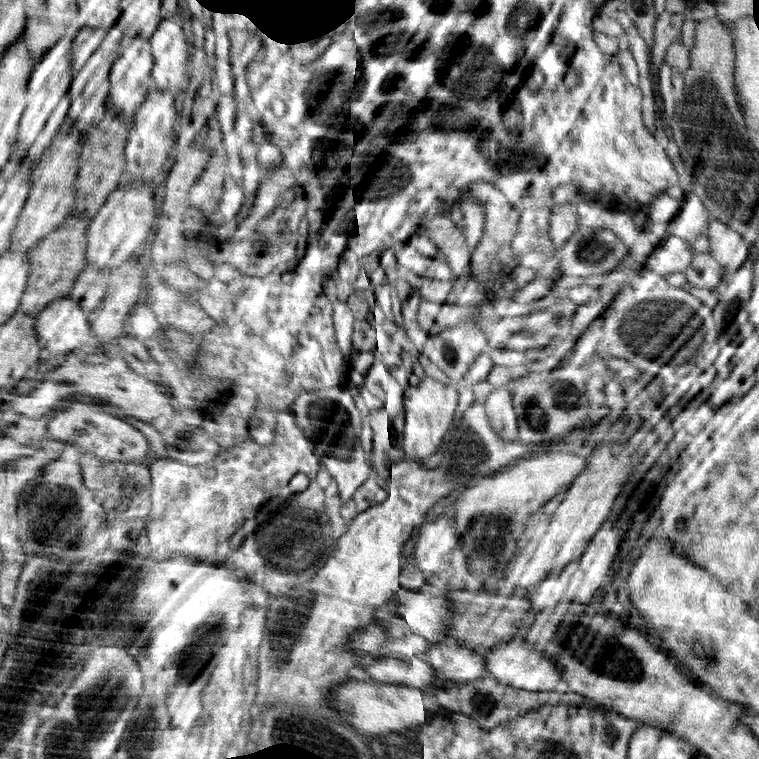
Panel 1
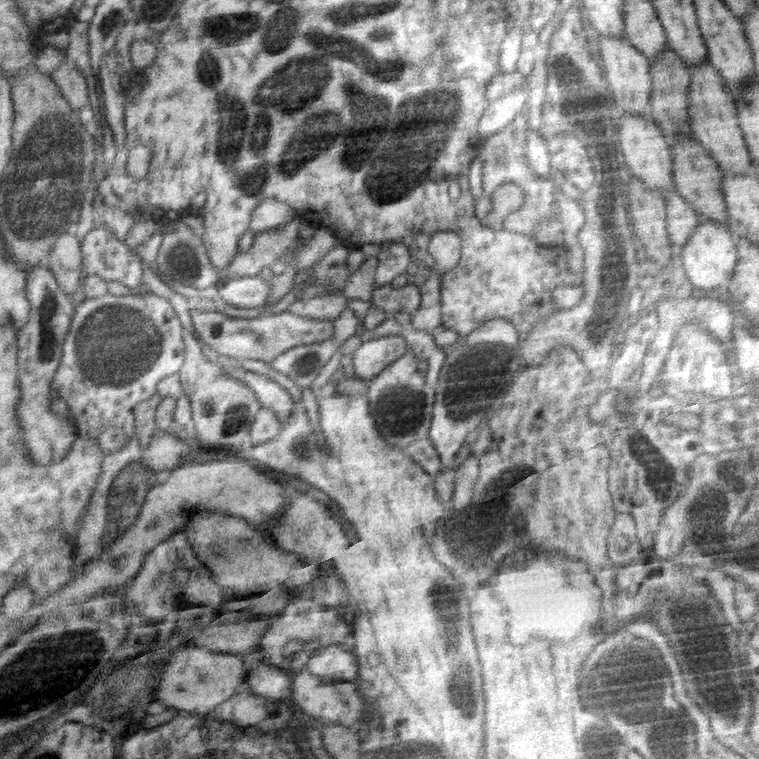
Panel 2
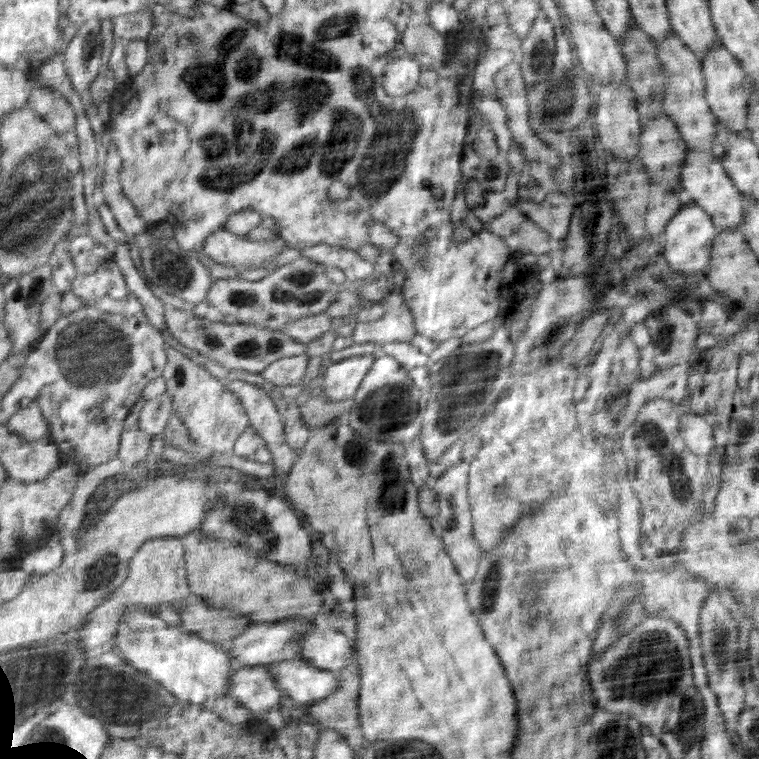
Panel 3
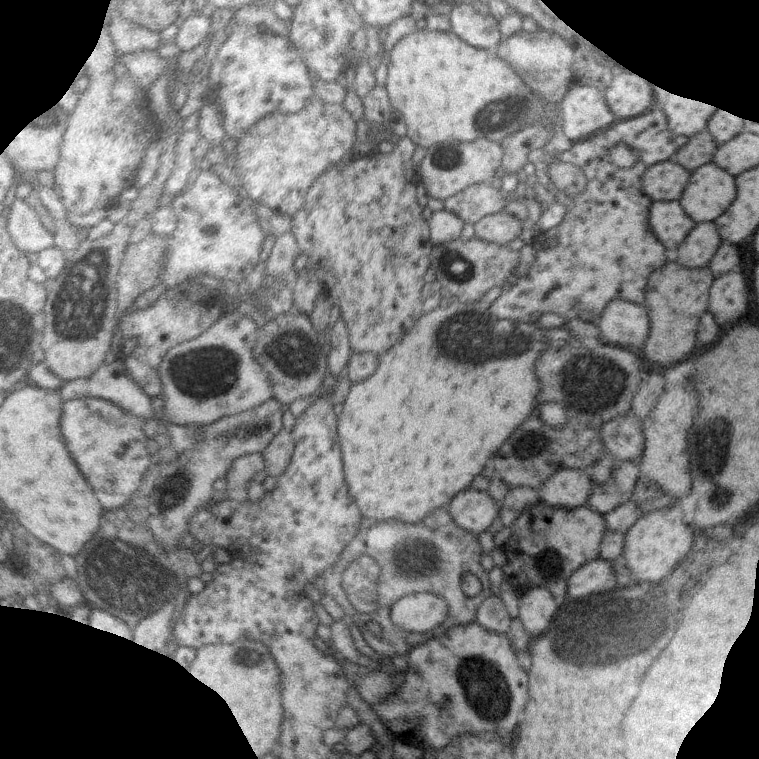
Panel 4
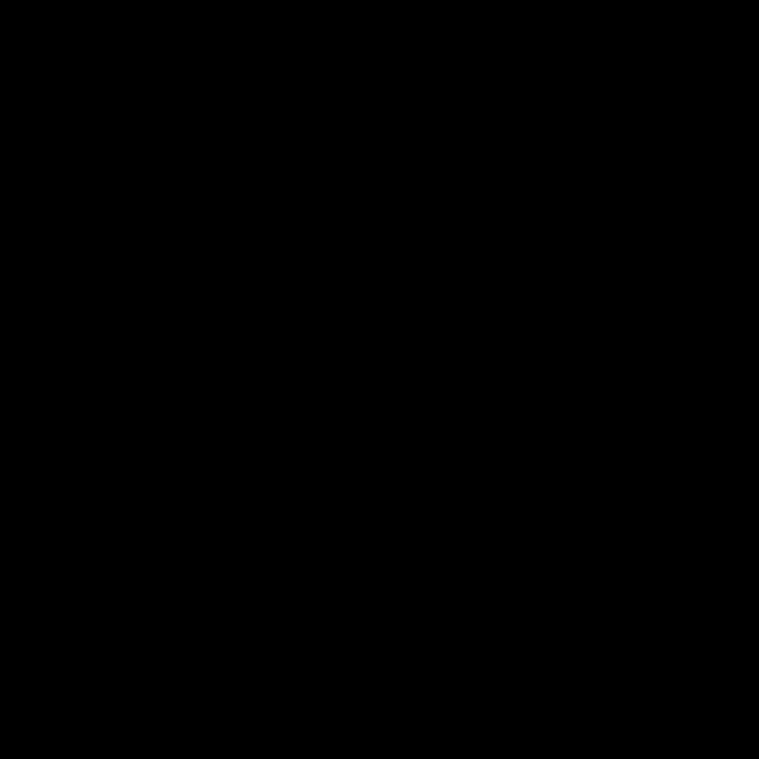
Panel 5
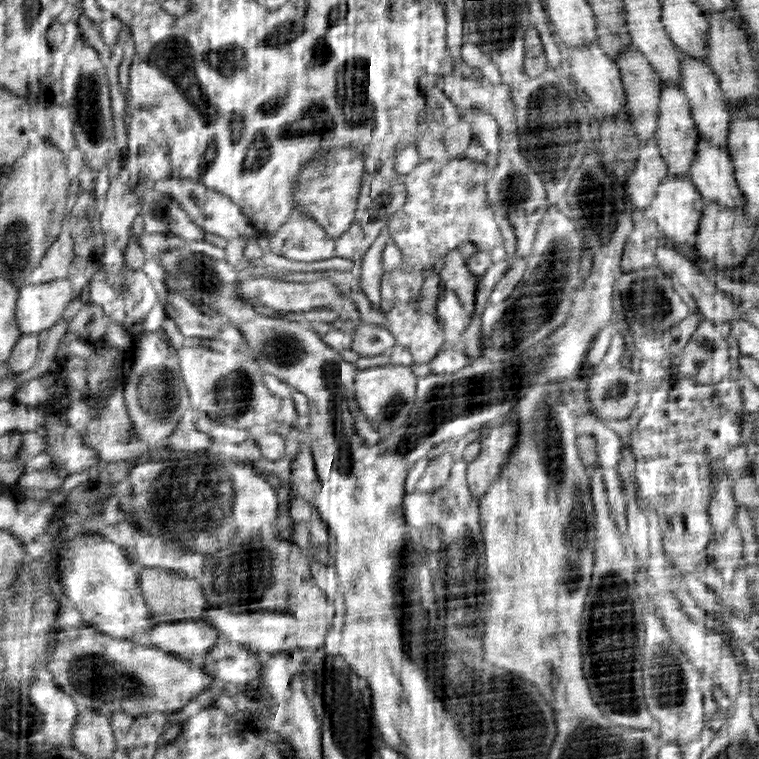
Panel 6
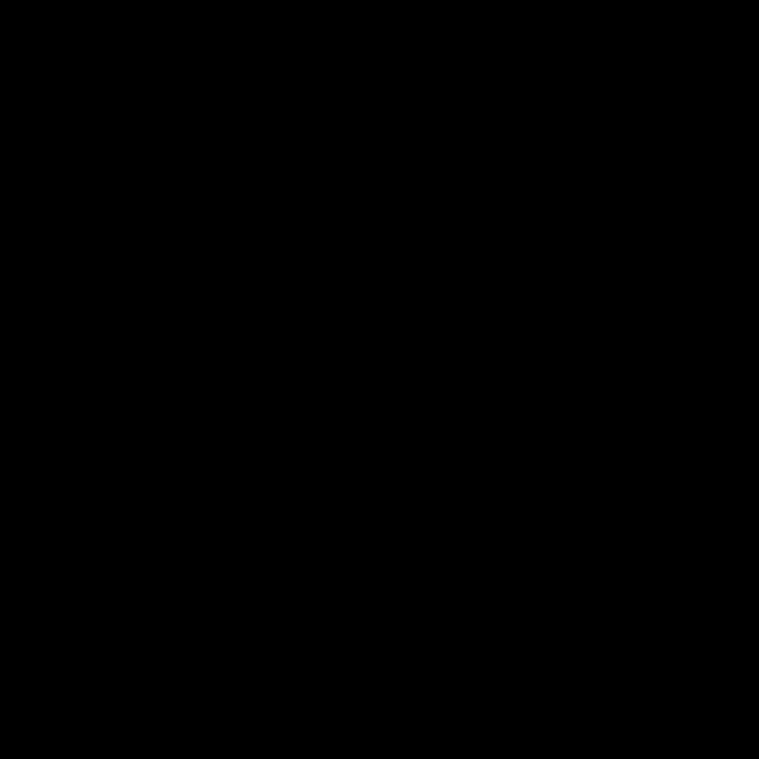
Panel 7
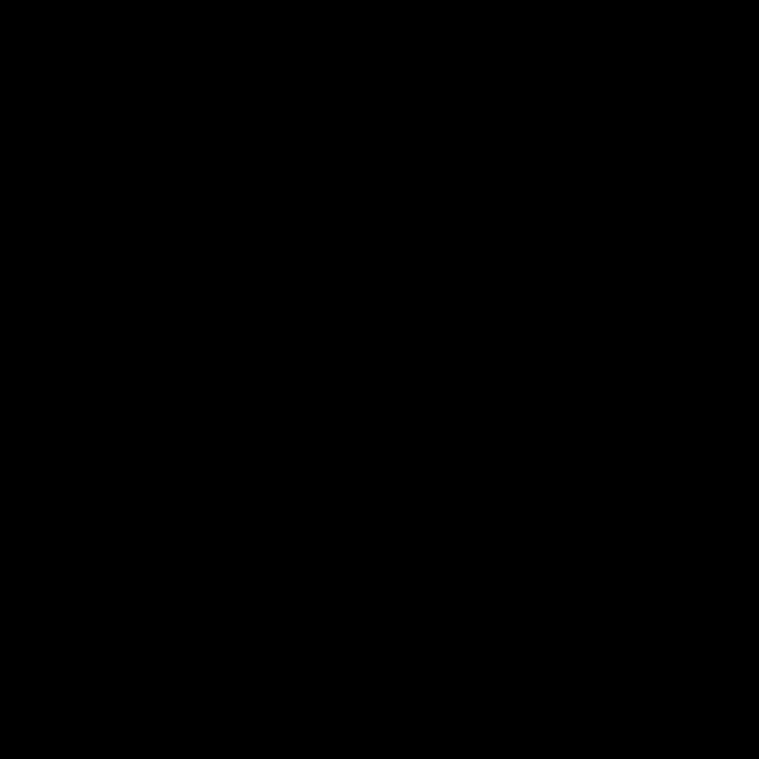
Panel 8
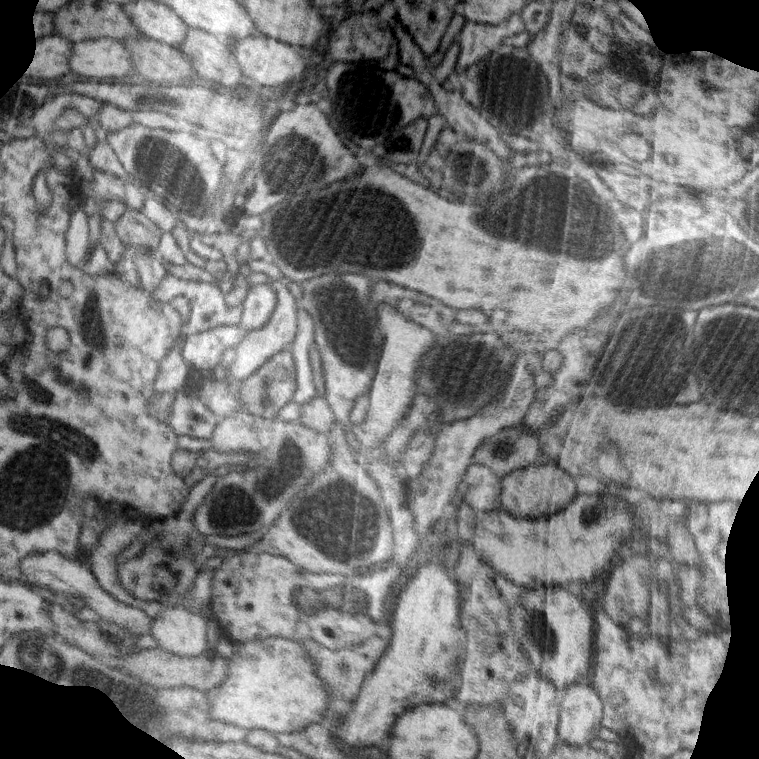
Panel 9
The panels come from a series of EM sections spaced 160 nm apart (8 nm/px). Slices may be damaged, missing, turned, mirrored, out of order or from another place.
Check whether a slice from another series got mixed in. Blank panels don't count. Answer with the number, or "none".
4

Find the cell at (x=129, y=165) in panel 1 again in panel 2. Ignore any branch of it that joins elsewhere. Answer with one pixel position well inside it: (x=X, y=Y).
(x=626, y=71)

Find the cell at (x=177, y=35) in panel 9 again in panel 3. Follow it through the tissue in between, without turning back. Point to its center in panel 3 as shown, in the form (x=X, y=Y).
(x=701, y=177)

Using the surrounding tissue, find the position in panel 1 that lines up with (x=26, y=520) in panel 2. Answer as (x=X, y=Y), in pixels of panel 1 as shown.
(x=752, y=495)

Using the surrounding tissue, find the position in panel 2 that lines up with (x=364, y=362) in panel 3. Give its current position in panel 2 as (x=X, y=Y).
(x=380, y=354)

